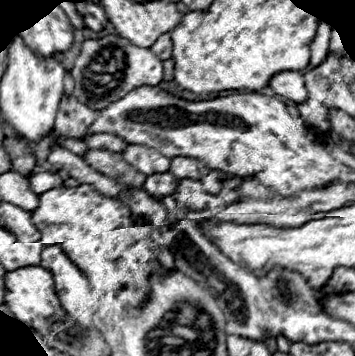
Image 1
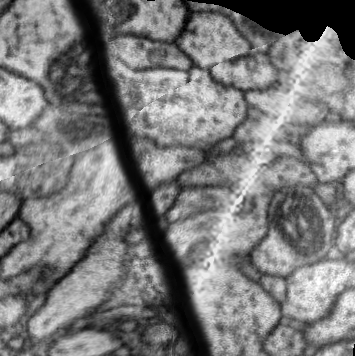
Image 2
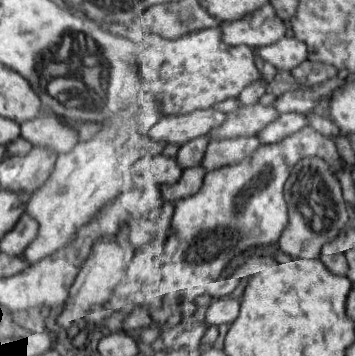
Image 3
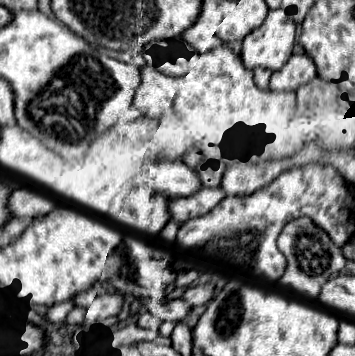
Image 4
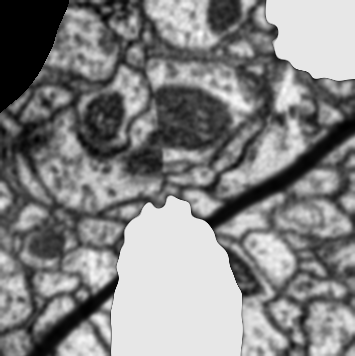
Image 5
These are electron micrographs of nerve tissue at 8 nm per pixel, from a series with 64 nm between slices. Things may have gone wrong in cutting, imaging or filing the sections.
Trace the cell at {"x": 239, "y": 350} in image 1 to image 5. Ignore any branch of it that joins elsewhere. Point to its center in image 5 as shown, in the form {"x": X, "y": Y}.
{"x": 286, "y": 312}

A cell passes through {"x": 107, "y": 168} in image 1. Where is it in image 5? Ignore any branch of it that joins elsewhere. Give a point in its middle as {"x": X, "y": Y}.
{"x": 101, "y": 232}

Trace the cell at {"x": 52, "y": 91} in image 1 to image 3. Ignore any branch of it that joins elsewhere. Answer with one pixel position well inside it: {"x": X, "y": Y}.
{"x": 352, "y": 107}

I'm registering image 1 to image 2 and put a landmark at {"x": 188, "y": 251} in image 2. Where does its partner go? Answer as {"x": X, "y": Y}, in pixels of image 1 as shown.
{"x": 178, "y": 125}

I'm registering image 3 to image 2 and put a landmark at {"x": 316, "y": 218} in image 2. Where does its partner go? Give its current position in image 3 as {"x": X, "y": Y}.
{"x": 328, "y": 186}

